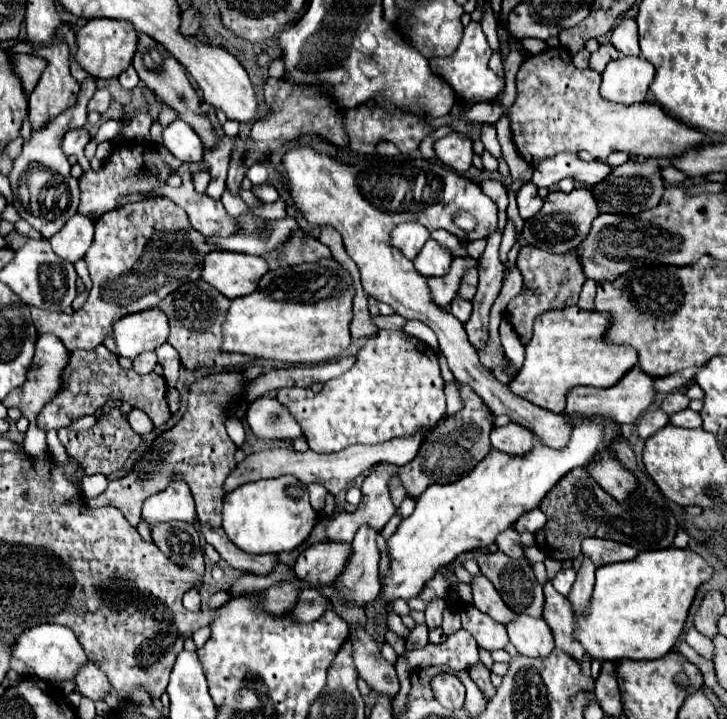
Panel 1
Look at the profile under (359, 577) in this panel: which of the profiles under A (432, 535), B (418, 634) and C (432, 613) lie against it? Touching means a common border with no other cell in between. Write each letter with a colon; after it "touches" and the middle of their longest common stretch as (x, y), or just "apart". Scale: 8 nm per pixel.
A: touches (380, 591)
B: apart
C: apart

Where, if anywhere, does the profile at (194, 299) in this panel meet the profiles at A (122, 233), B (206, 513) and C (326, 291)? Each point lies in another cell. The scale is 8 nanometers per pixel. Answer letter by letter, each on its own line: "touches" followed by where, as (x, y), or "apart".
A: touches (175, 289)
B: touches (229, 368)
C: touches (222, 335)

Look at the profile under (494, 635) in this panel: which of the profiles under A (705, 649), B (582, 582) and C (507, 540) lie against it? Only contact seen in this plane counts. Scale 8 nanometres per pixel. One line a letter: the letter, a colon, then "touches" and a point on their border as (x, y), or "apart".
A: apart
B: apart
C: apart

